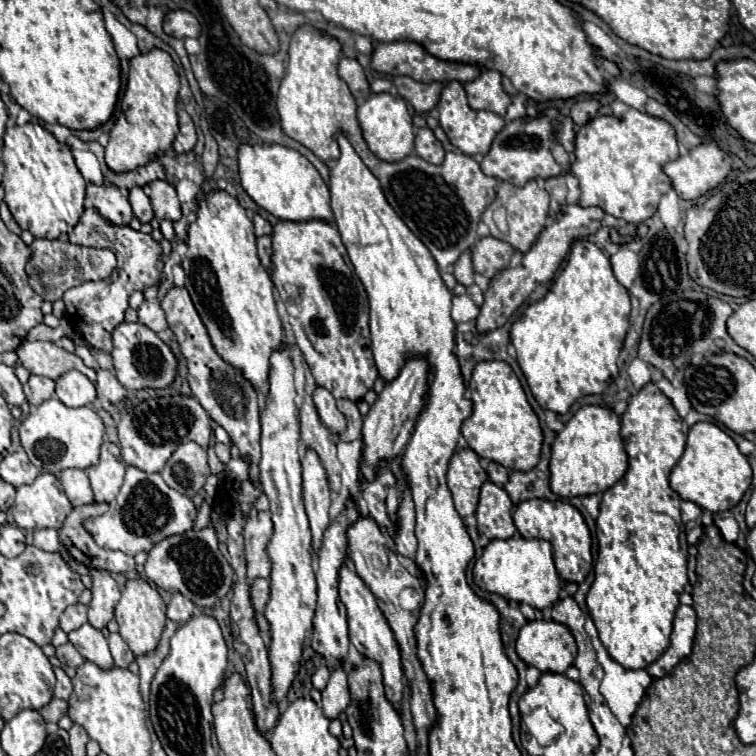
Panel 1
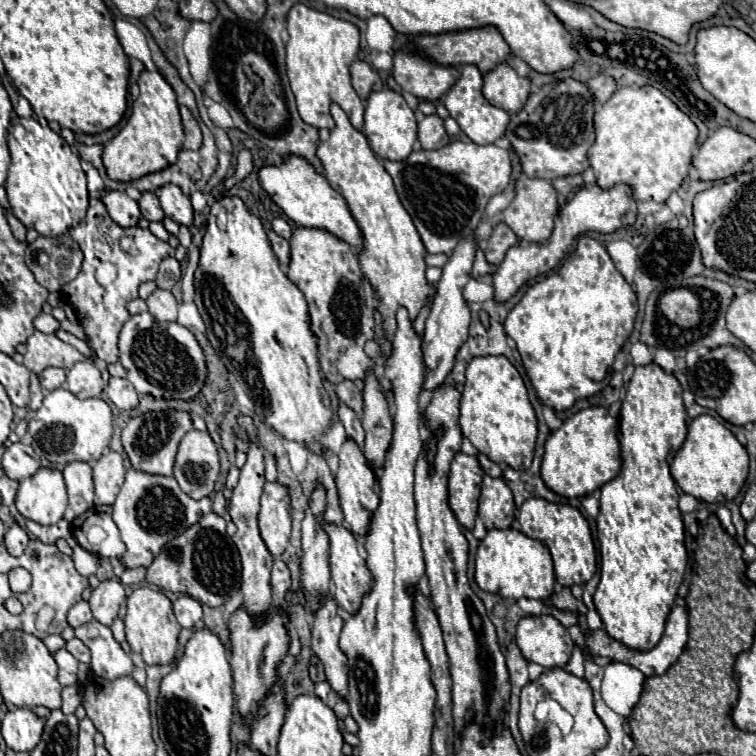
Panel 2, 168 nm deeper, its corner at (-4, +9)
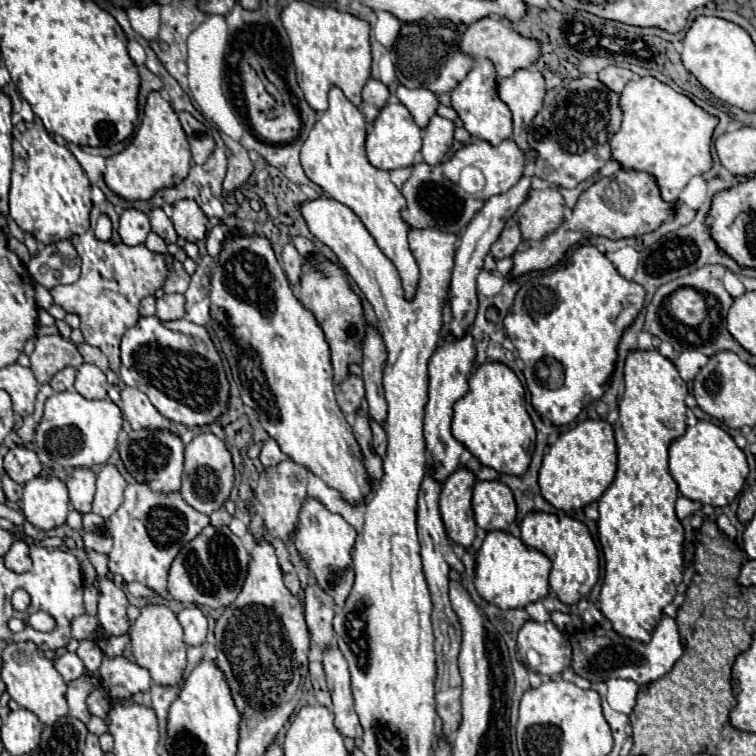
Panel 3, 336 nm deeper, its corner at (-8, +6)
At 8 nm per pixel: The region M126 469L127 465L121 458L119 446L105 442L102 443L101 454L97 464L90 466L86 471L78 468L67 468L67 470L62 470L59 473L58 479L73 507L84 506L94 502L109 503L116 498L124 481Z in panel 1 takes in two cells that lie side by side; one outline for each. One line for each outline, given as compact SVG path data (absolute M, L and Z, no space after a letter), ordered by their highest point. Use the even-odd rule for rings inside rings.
M109 442L102 443L99 461L86 470L95 502L109 503L116 498L126 469L119 446Z
M67 468L59 473L58 479L73 507L95 502L86 471L78 468Z

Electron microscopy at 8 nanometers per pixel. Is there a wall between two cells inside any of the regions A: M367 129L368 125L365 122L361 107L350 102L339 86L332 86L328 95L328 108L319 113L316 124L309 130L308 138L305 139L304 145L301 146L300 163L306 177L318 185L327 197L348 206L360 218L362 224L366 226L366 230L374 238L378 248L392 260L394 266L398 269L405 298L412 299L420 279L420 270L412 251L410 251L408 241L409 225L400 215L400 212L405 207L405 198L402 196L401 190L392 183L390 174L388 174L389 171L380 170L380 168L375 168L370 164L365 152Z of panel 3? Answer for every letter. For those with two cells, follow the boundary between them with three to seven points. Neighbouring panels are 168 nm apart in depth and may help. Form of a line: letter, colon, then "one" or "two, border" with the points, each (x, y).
A: one

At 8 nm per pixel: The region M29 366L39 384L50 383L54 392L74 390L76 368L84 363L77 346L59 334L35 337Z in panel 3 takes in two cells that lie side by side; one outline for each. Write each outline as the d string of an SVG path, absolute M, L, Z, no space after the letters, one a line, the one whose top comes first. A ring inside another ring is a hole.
M59 334L35 337L35 348L30 358L29 366L39 384L50 383L59 370L73 366L78 368L84 363L84 358L77 346L70 339Z
M68 366L54 374L52 380L50 380L50 387L52 387L54 392L74 390L74 378L76 378L76 368Z

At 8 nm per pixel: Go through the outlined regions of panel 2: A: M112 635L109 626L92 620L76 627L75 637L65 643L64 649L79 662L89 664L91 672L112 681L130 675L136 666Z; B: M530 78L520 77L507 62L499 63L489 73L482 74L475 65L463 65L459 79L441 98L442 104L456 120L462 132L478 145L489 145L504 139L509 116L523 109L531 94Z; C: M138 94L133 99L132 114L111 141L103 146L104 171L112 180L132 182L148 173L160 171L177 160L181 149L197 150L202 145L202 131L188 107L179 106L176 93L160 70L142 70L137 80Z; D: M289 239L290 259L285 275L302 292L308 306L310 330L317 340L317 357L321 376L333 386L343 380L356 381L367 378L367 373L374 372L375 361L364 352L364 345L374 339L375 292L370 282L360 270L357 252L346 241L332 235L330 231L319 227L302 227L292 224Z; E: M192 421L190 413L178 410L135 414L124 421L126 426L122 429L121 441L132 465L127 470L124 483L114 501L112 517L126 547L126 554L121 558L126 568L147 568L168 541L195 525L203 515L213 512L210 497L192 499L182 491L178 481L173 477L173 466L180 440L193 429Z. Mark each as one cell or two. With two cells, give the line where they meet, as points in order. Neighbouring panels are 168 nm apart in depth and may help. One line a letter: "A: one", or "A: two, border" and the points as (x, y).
A: two, border (75, 635), (88, 649), (90, 663)
B: two, border (483, 74), (481, 93), (492, 104), (503, 108), (509, 115)
C: two, border (179, 106), (178, 109), (184, 134), (183, 147)
D: one
E: two, border (131, 467), (134, 466), (139, 470), (154, 474), (172, 476)

